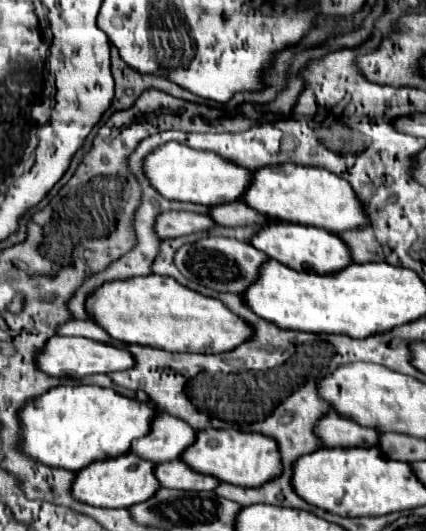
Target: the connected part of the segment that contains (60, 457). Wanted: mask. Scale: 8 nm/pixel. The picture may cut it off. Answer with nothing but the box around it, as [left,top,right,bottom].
[19,386,157,472]

